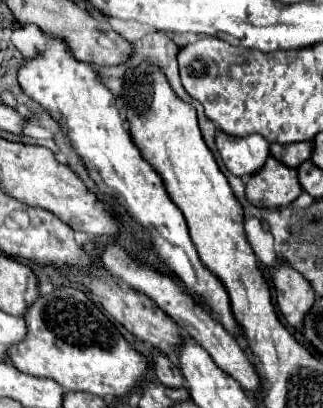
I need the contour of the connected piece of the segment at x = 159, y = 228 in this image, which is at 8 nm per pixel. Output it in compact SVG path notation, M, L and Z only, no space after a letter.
M49 36L45 50L41 50L33 58L27 58L19 68L19 84L27 96L37 100L41 108L47 110L61 124L61 130L85 162L99 190L103 194L115 196L117 202L127 208L129 214L143 228L151 232L157 256L171 268L171 272L185 284L185 288L207 302L207 306L213 310L215 318L227 332L241 336L239 326L235 326L237 322L231 314L225 286L201 264L197 250L189 238L189 230L181 210L169 198L163 178L141 156L139 148L131 140L125 118L121 118L121 112L117 108L117 100L101 82L97 70L75 60L65 40Z

